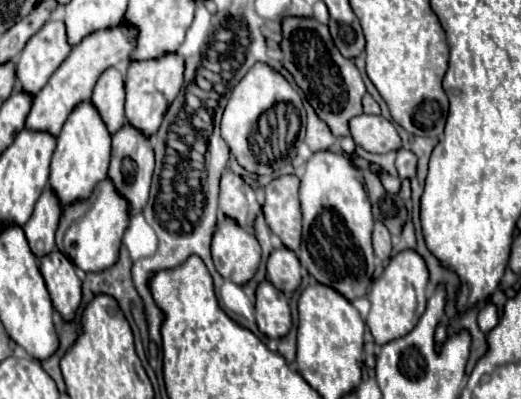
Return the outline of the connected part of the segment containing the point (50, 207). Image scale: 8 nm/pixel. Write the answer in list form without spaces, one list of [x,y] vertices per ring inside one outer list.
[[[46,187],[42,191],[40,199],[36,201],[32,217],[24,225],[26,239],[28,239],[30,249],[32,249],[32,253],[36,257],[42,257],[42,255],[46,255],[46,253],[56,249],[54,233],[58,229],[60,215],[62,215],[60,199],[58,199],[58,195],[54,193],[52,187]]]

